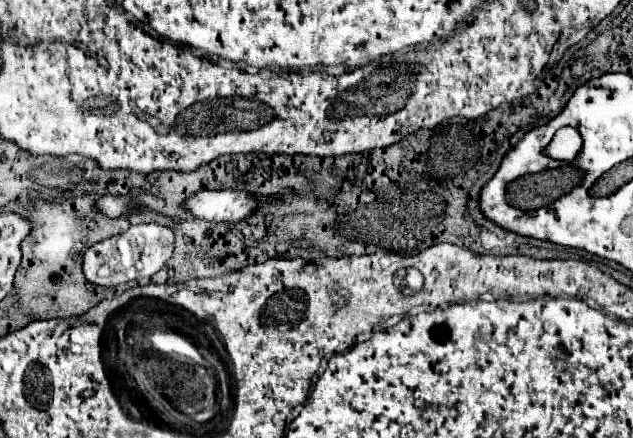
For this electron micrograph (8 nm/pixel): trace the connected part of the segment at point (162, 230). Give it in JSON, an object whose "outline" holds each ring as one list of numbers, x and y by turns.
{"outline":[[140,223,130,227,128,231,98,241,82,255,82,271,84,277,100,287,118,287,142,277,152,277,160,271,174,251,174,233,172,229,158,223]]}

